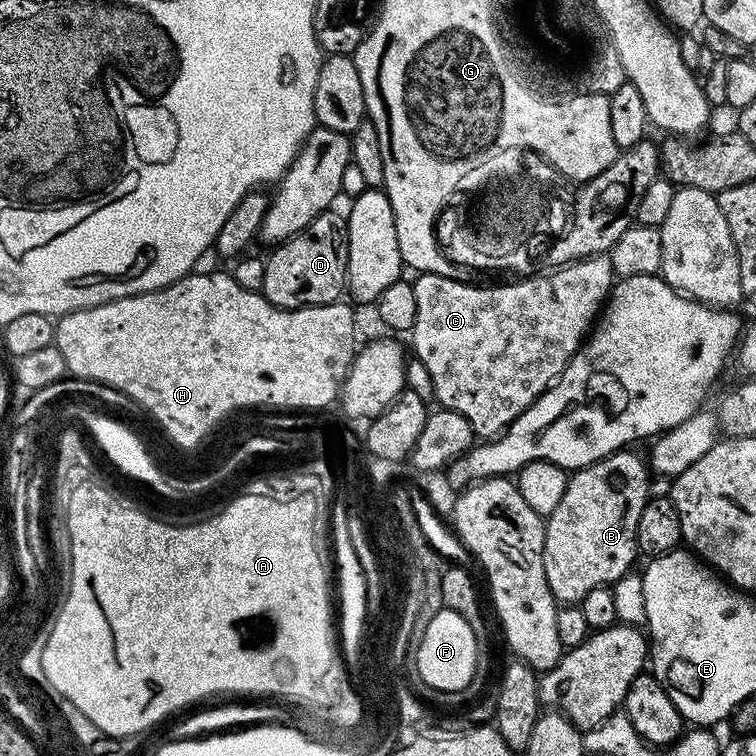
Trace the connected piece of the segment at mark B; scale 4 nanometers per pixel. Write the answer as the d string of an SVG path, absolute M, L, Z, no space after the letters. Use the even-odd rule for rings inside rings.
M636 450L611 452L606 458L594 462L585 468L577 468L569 475L566 494L562 502L554 506L544 525L544 565L546 582L560 604L579 604L590 590L611 586L628 575L632 563L638 557L636 535L638 517L642 515L642 506L650 499L648 486L650 469L645 457Z

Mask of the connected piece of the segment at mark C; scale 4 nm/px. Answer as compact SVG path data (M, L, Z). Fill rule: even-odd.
M608 254L577 260L575 263L557 267L556 270L557 272L552 272L549 276L532 276L529 280L516 280L513 284L492 284L489 288L479 288L476 284L463 284L460 278L439 276L429 272L417 275L411 281L414 286L414 299L418 305L418 318L410 333L412 348L416 351L413 352L415 359L420 360L422 366L426 366L426 371L430 374L430 382L434 382L435 403L441 408L449 408L462 414L470 422L473 437L495 438L499 436L512 425L514 418L518 418L518 414L525 412L550 385L556 383L556 379L563 374L564 367L572 360L572 355L580 349L580 345L589 335L590 329L595 325L614 287L612 257Z

